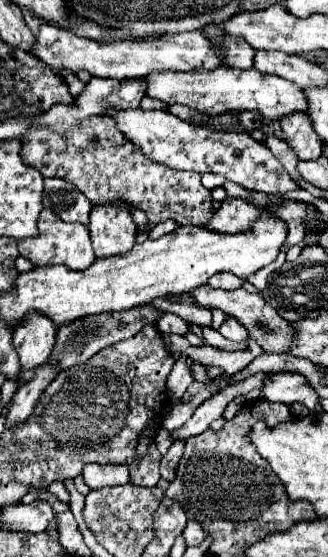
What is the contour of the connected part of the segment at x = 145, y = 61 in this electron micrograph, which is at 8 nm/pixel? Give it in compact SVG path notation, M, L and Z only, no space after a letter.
M41 25L39 35L35 35L35 49L31 55L41 59L47 67L61 71L89 71L93 77L113 77L113 79L137 79L151 71L193 71L193 69L217 69L219 65L229 65L237 69L251 69L253 67L253 47L247 45L241 37L225 35L223 51L215 53L207 37L199 31L179 33L179 35L165 35L161 41L151 43L137 43L137 41L115 41L115 43L97 43L91 39L77 37L69 31L57 29L53 25Z

